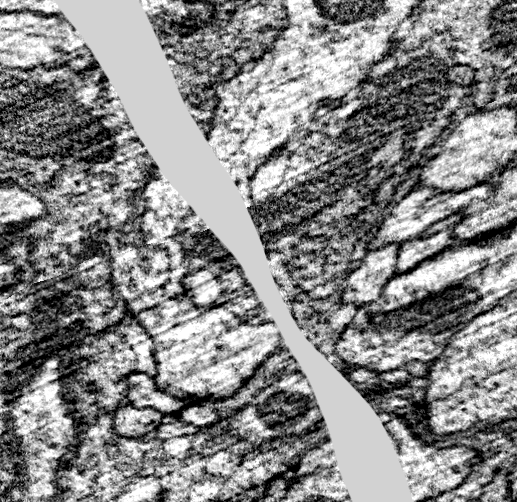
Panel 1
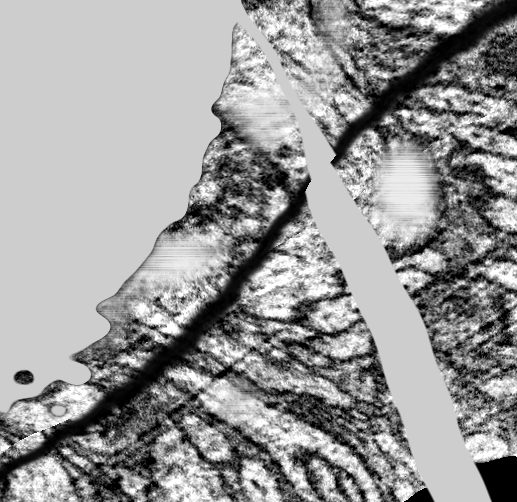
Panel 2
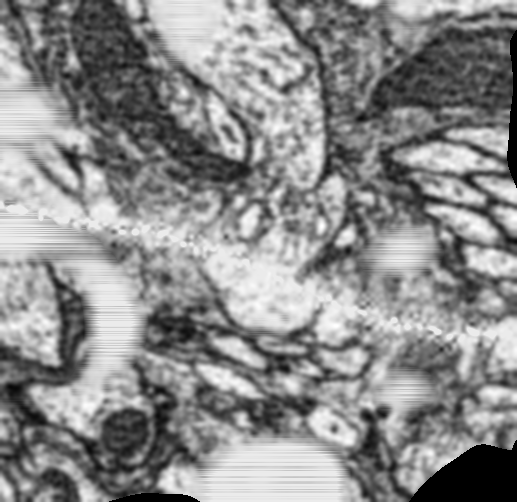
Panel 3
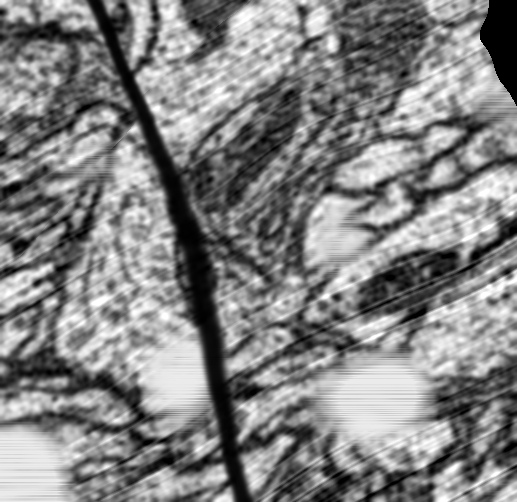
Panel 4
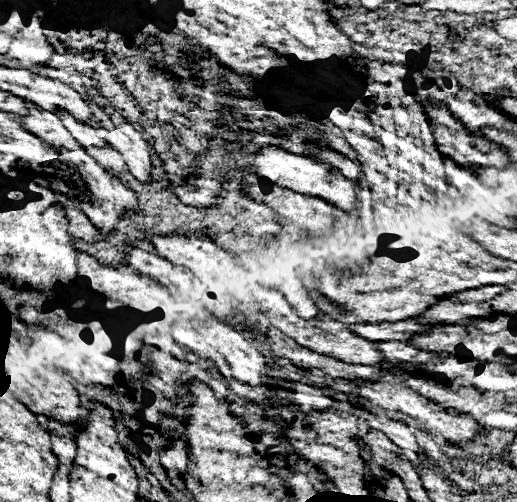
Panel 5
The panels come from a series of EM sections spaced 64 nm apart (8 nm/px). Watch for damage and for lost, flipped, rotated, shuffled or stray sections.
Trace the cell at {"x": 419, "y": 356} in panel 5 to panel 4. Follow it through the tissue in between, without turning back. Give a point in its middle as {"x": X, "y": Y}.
{"x": 150, "y": 455}

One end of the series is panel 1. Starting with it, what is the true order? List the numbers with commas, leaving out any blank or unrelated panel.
1, 3, 2, 4, 5

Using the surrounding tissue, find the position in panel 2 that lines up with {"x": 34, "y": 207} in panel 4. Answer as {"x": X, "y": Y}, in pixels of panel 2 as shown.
{"x": 504, "y": 121}

